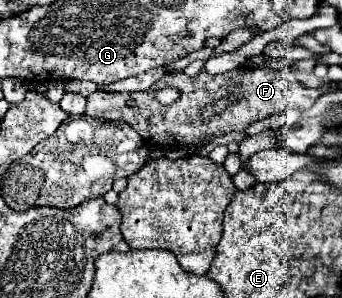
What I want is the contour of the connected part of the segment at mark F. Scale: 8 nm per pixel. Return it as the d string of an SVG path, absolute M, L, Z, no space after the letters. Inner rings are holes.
M237 67L225 75L209 75L207 71L199 73L197 77L189 77L185 73L165 73L155 85L151 85L145 91L139 91L135 97L135 105L127 107L129 94L127 93L93 93L87 97L87 115L103 119L103 121L113 121L113 119L123 119L127 121L135 131L143 135L147 145L159 145L165 149L175 149L185 143L201 143L203 139L219 137L231 131L245 131L251 123L277 115L289 107L293 109L309 109L317 97L317 89L307 89L301 85L291 71L277 71L269 67ZM161 87L179 87L181 97L173 105L161 105L155 99L157 89ZM223 97L237 97L237 103L227 105L225 111L207 117L207 121L201 117L203 109L211 105L217 99Z

